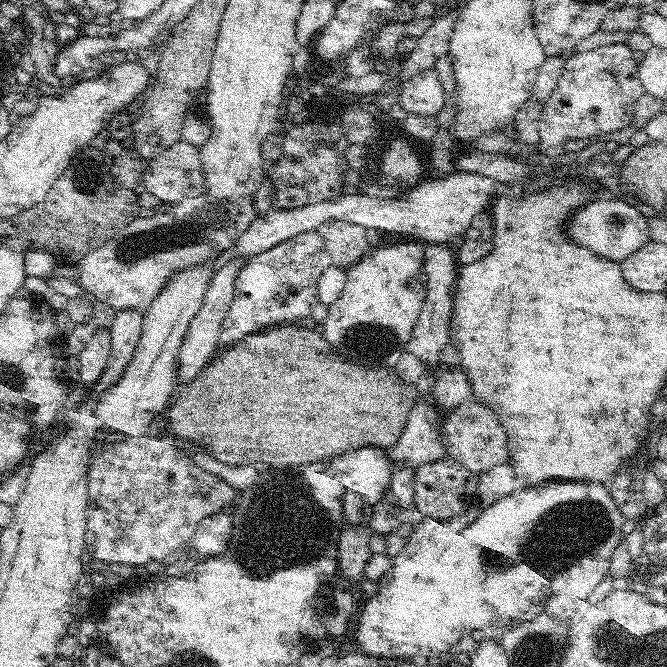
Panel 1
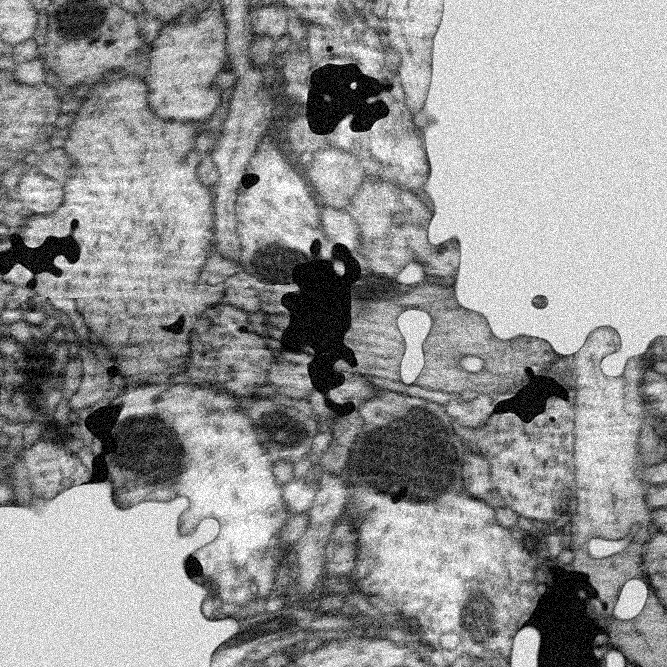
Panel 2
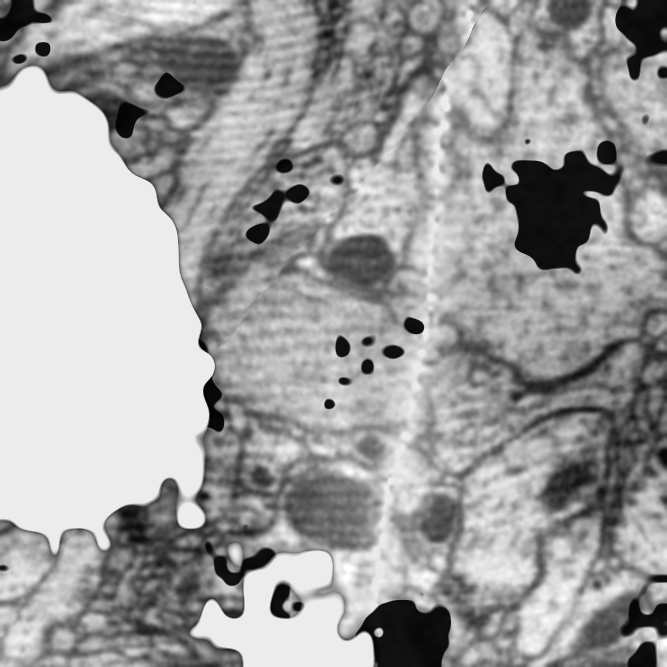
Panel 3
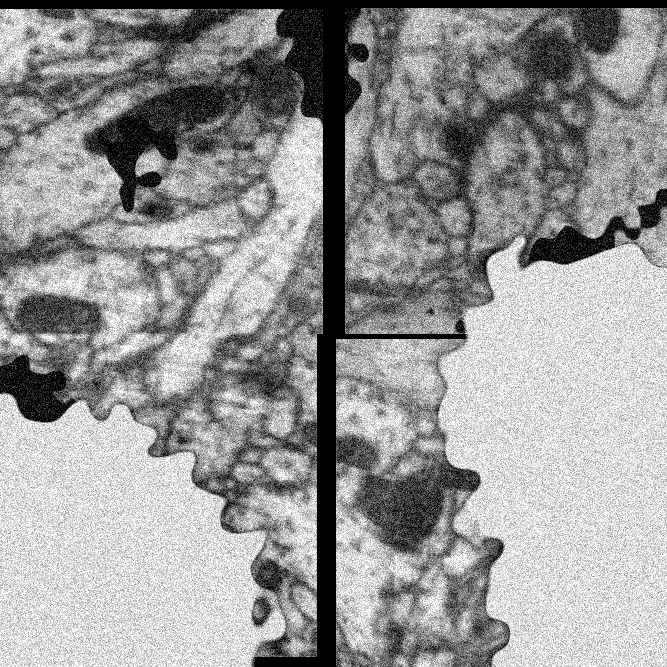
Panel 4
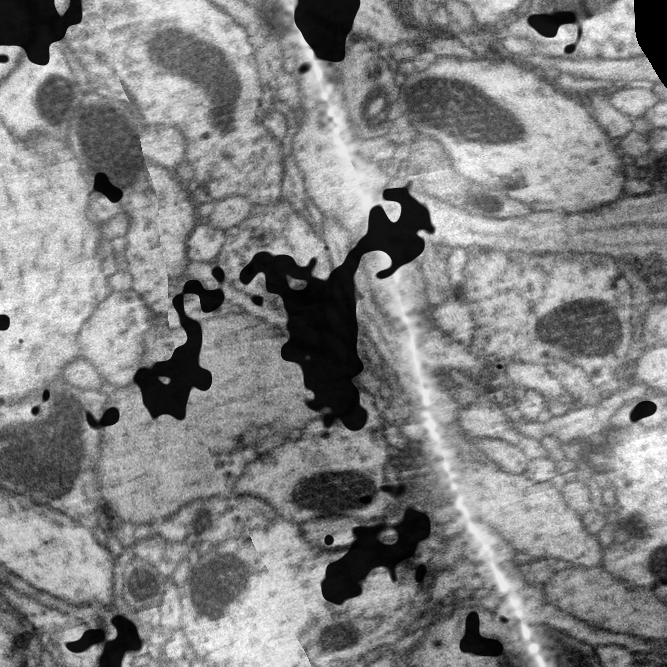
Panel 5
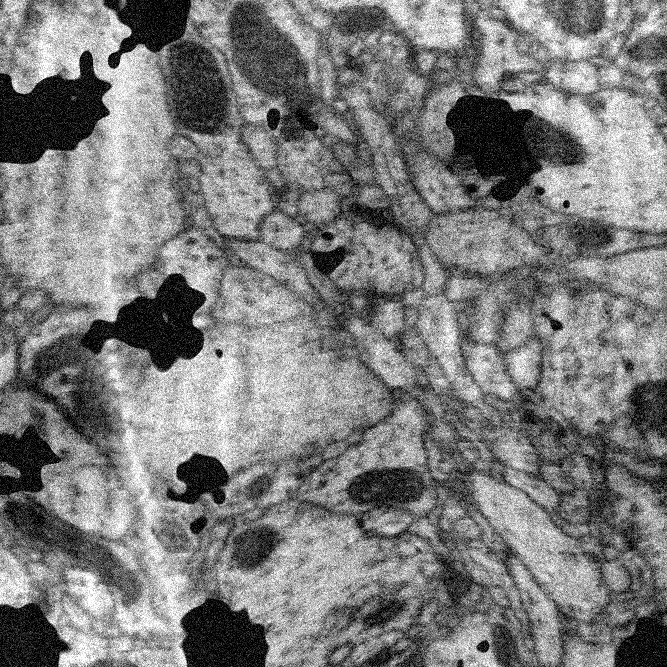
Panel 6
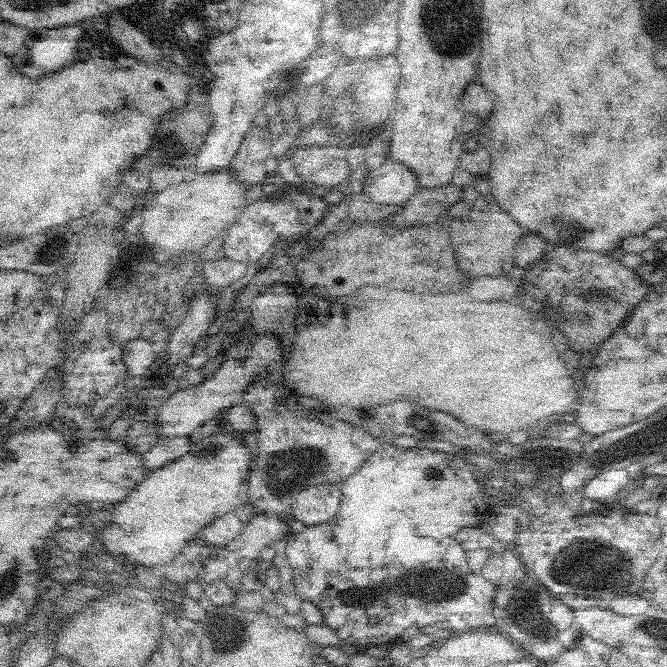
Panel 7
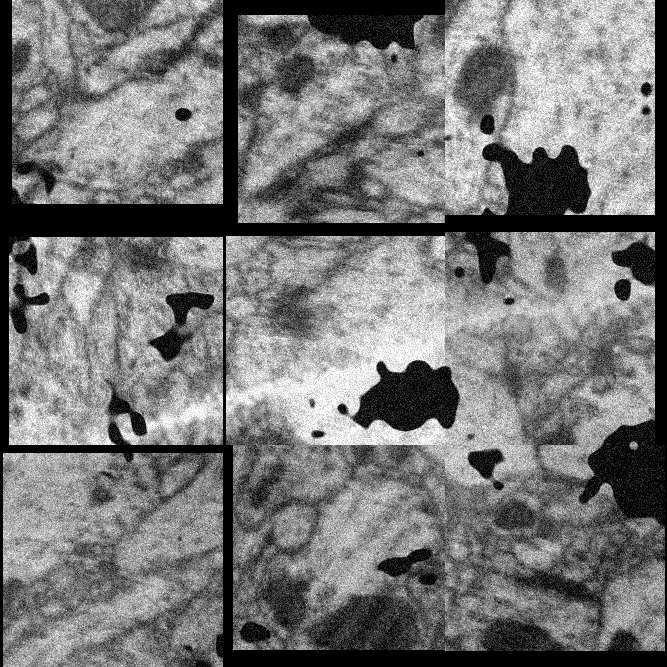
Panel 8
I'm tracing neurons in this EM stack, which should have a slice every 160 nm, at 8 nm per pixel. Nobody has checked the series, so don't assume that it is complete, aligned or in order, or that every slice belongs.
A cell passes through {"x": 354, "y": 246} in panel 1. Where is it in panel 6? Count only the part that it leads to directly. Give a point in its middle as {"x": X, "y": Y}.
{"x": 315, "y": 207}

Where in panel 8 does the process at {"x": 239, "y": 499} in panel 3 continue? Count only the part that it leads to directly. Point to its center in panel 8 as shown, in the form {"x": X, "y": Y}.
{"x": 290, "y": 528}

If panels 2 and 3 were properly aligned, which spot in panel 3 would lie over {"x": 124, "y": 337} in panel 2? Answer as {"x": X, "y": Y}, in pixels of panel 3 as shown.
{"x": 586, "y": 372}

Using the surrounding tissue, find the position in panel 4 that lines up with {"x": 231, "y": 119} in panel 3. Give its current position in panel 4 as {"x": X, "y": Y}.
{"x": 298, "y": 140}

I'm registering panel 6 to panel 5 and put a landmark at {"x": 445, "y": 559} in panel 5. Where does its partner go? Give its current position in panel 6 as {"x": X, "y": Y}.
{"x": 484, "y": 568}

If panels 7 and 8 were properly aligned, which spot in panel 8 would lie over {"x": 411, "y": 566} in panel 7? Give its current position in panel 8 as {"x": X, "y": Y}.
{"x": 355, "y": 610}

